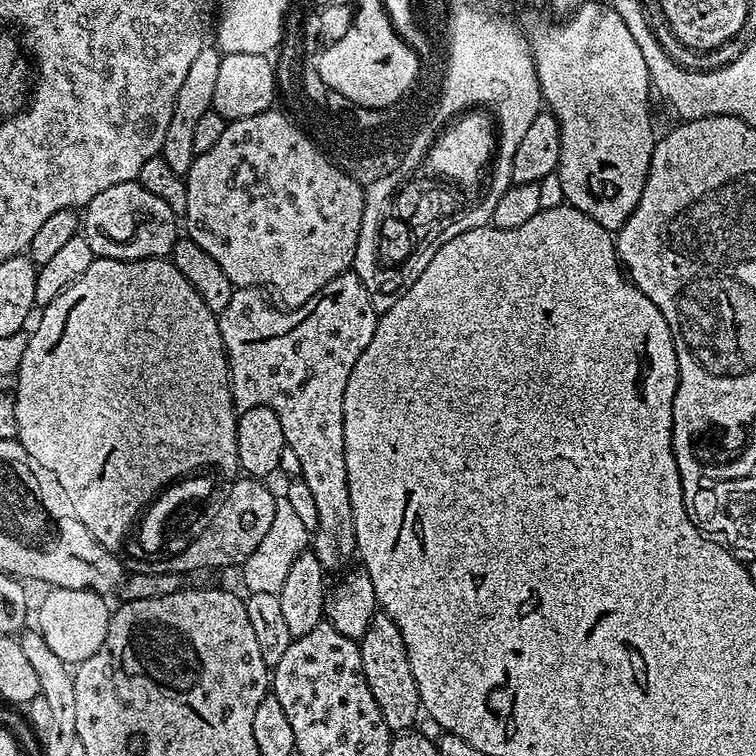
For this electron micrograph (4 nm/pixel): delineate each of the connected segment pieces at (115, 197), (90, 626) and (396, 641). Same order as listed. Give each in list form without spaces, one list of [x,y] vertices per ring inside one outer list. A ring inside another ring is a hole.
[[[136,180],[118,182],[110,190],[102,190],[82,209],[82,235],[90,242],[93,257],[106,260],[150,260],[164,258],[176,244],[177,213],[150,194]]]
[[[52,588],[45,592],[48,593],[40,604],[38,631],[46,646],[50,646],[50,650],[54,650],[54,654],[58,654],[58,658],[62,658],[66,665],[75,666],[86,662],[86,658],[96,653],[106,638],[110,619],[110,607],[104,601],[107,599],[101,593],[85,588]]]
[[[377,611],[376,617],[366,626],[366,634],[358,641],[362,654],[362,670],[370,686],[370,694],[378,702],[378,710],[393,734],[407,732],[422,714],[418,682],[414,682],[414,670],[410,670],[410,658],[406,654],[406,642],[402,642],[402,630],[394,626],[394,618]]]

